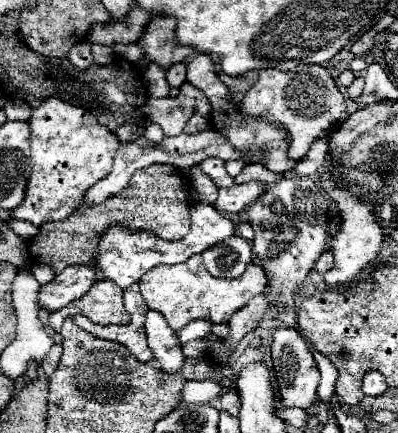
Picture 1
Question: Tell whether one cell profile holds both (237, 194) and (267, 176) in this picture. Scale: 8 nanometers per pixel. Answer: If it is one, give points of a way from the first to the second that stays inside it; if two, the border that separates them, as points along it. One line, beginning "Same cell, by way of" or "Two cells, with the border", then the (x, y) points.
Two cells, with the border (235, 184), (243, 185), (245, 182), (259, 181), (264, 182), (266, 185)

